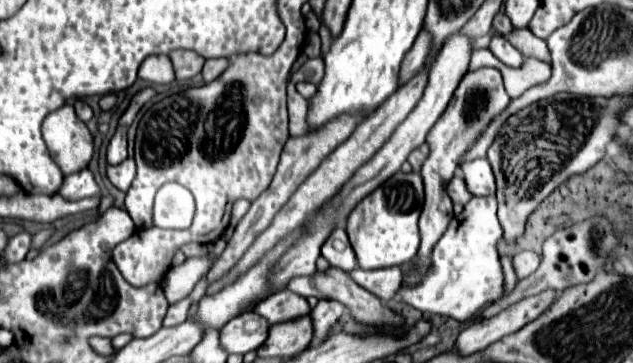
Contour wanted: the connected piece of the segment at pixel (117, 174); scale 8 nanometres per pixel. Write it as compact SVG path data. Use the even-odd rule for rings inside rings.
M127 158L125 162L121 162L117 166L107 166L107 178L111 180L111 184L115 188L119 188L121 192L127 192L135 178L135 160Z

